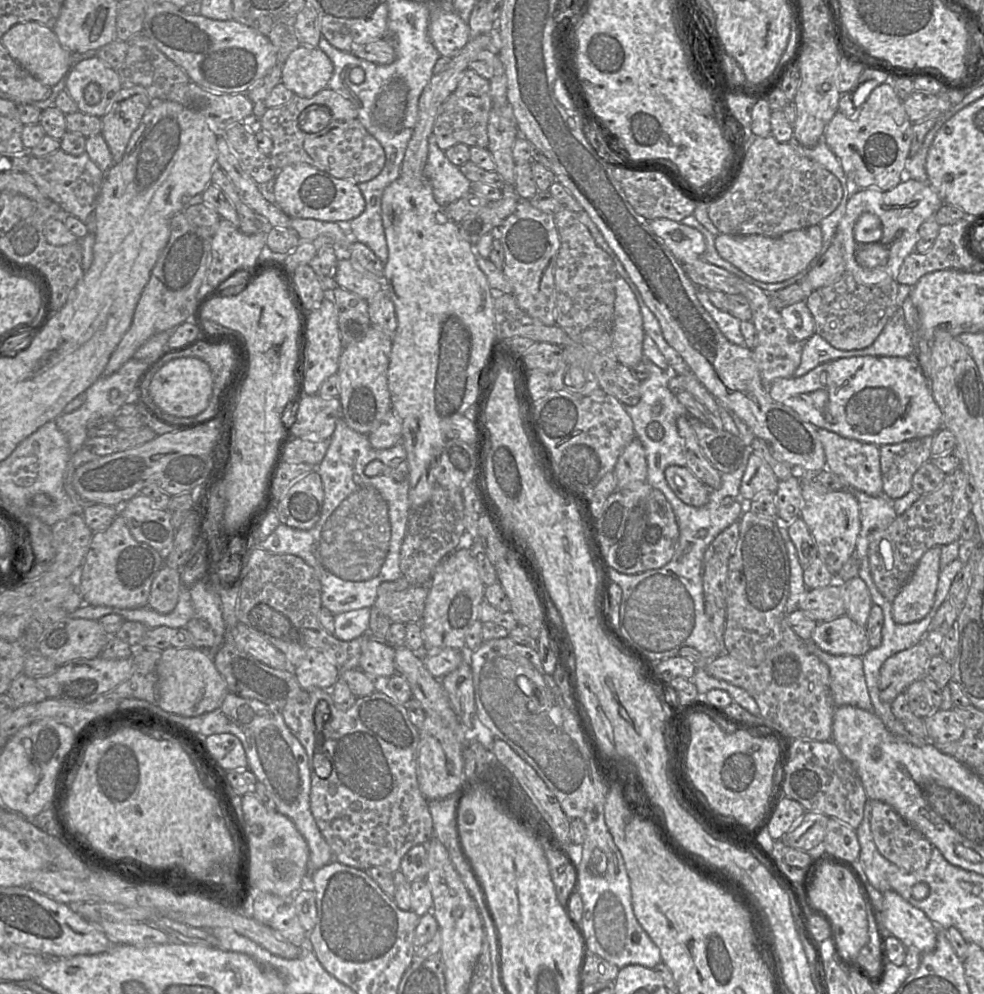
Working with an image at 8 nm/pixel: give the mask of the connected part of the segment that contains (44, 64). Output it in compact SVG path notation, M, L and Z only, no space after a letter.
M38 22L15 24L1 37L1 42L15 61L47 86L52 87L57 84L72 68L73 54L61 46L53 29Z

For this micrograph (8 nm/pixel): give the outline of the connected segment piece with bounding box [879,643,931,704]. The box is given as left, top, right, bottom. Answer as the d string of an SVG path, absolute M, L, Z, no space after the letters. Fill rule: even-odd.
M921 643L888 658L880 669L879 693L882 701L890 704L909 685L919 680L930 658Z

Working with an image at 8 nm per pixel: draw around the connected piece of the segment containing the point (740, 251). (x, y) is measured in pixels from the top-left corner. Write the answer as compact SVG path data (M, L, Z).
M818 224L790 231L779 237L720 233L716 236L715 247L723 259L749 277L764 283L779 283L815 265L813 260L820 253L822 242L822 230Z

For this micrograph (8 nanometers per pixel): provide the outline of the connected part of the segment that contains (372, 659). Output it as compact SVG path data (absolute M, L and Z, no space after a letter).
M368 640L362 651L358 668L376 679L381 676L390 677L396 674L395 647L386 642Z

